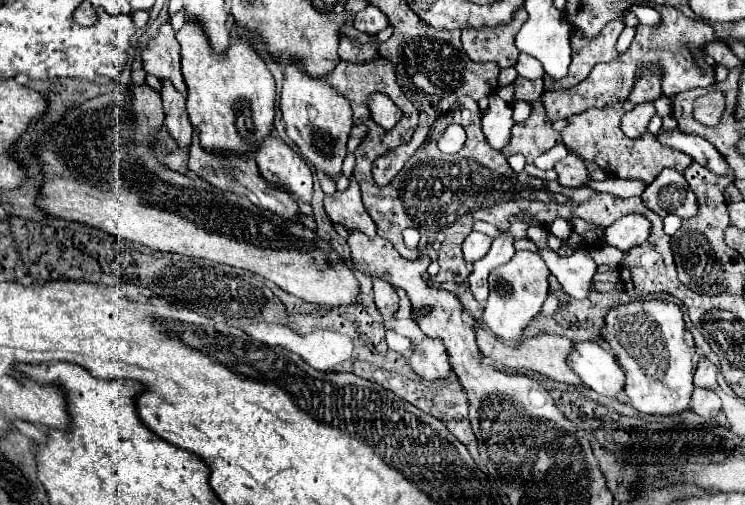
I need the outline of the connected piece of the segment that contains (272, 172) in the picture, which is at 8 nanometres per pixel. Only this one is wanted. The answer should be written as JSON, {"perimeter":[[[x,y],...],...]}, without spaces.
{"perimeter":[[[267,137],[257,151],[257,167],[265,181],[279,185],[291,193],[293,199],[311,203],[313,181],[307,161],[293,151],[281,137]]]}

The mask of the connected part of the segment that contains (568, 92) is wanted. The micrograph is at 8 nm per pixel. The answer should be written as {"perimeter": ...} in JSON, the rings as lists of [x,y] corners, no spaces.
{"perimeter":[[[653,3],[653,7],[661,13],[661,23],[657,27],[637,25],[635,39],[623,55],[619,55],[617,59],[609,63],[597,63],[591,75],[583,79],[581,83],[577,83],[575,87],[543,93],[541,103],[547,111],[549,121],[557,121],[557,119],[565,119],[575,113],[583,113],[589,107],[605,109],[609,105],[625,101],[629,89],[633,89],[633,83],[637,81],[637,75],[641,75],[643,67],[657,67],[661,71],[661,87],[667,97],[673,97],[691,87],[711,87],[715,83],[713,67],[709,65],[709,71],[703,69],[707,67],[703,47],[715,41],[713,27],[705,21],[693,21],[673,7],[665,7],[657,3]]]}

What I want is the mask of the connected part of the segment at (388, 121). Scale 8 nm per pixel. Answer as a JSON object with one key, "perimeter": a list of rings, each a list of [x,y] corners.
{"perimeter":[[[385,93],[369,95],[367,107],[369,107],[371,119],[383,129],[393,129],[401,119],[401,109]]]}

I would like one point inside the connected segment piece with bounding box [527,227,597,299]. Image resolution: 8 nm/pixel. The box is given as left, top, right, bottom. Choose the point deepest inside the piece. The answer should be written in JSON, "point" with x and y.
{"point":[575,273]}

